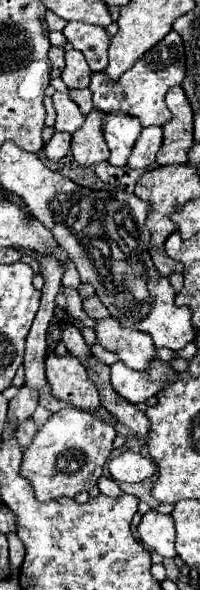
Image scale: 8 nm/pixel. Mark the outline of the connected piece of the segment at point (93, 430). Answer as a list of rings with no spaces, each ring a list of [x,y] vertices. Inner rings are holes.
[[[79,408],[61,410],[47,420],[35,434],[33,444],[23,452],[21,474],[33,484],[39,502],[51,502],[63,496],[75,498],[75,494],[89,492],[97,484],[103,474],[103,464],[113,452],[113,440],[115,428],[109,422],[103,422],[97,414]]]

